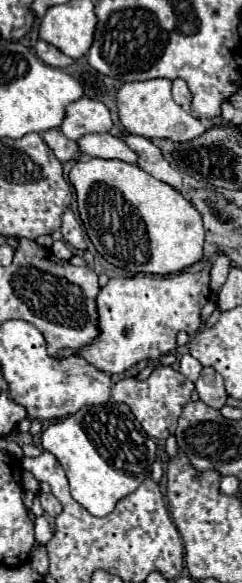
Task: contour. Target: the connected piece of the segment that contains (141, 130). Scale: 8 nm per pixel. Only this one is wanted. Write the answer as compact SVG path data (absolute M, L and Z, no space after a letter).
M154 78L144 82L128 82L118 92L118 114L120 122L124 126L124 132L138 134L144 138L170 138L176 142L192 140L200 134L204 134L206 126L184 112L174 100L172 100L172 80L168 78Z

